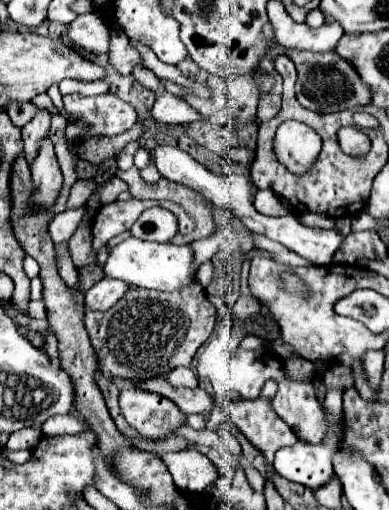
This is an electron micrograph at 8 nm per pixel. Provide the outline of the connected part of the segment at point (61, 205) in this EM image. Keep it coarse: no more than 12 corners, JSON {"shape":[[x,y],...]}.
{"shape":[[59,139],[55,153],[63,185],[53,208],[54,216],[66,210],[77,181],[76,161],[67,139]]}

